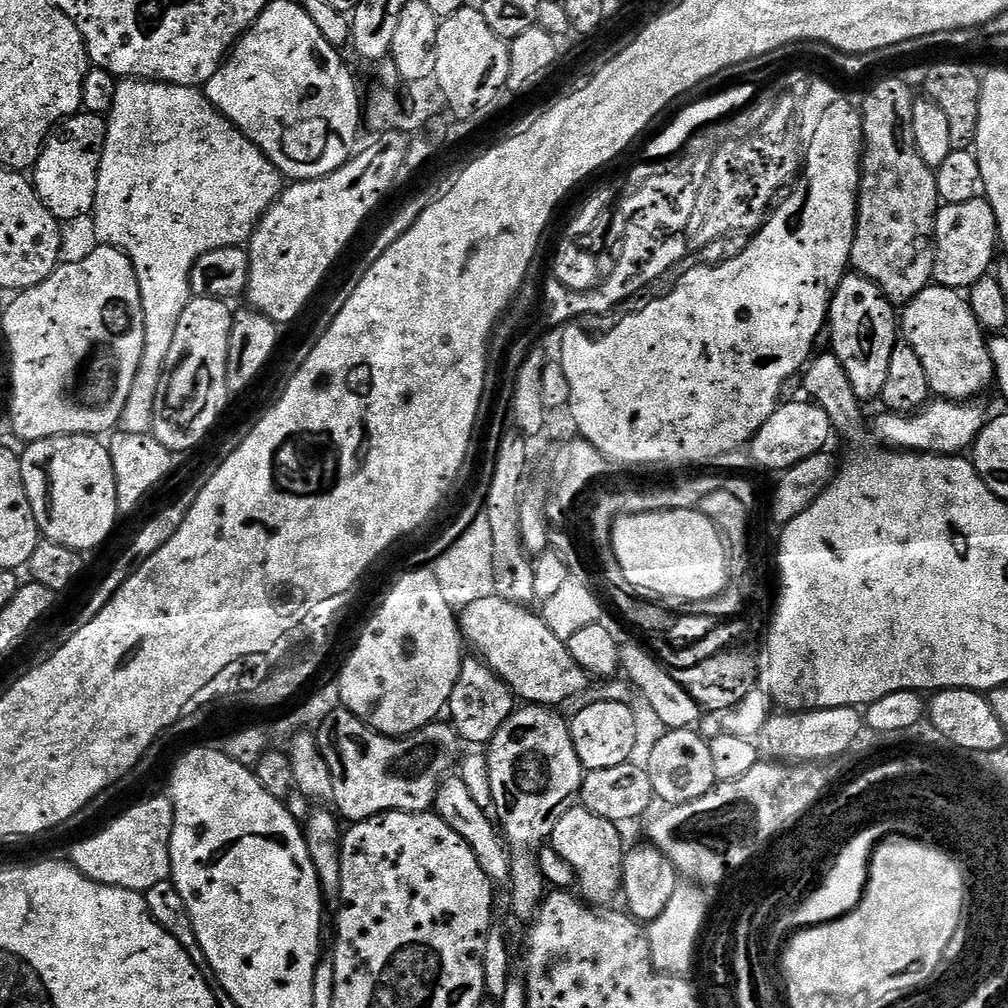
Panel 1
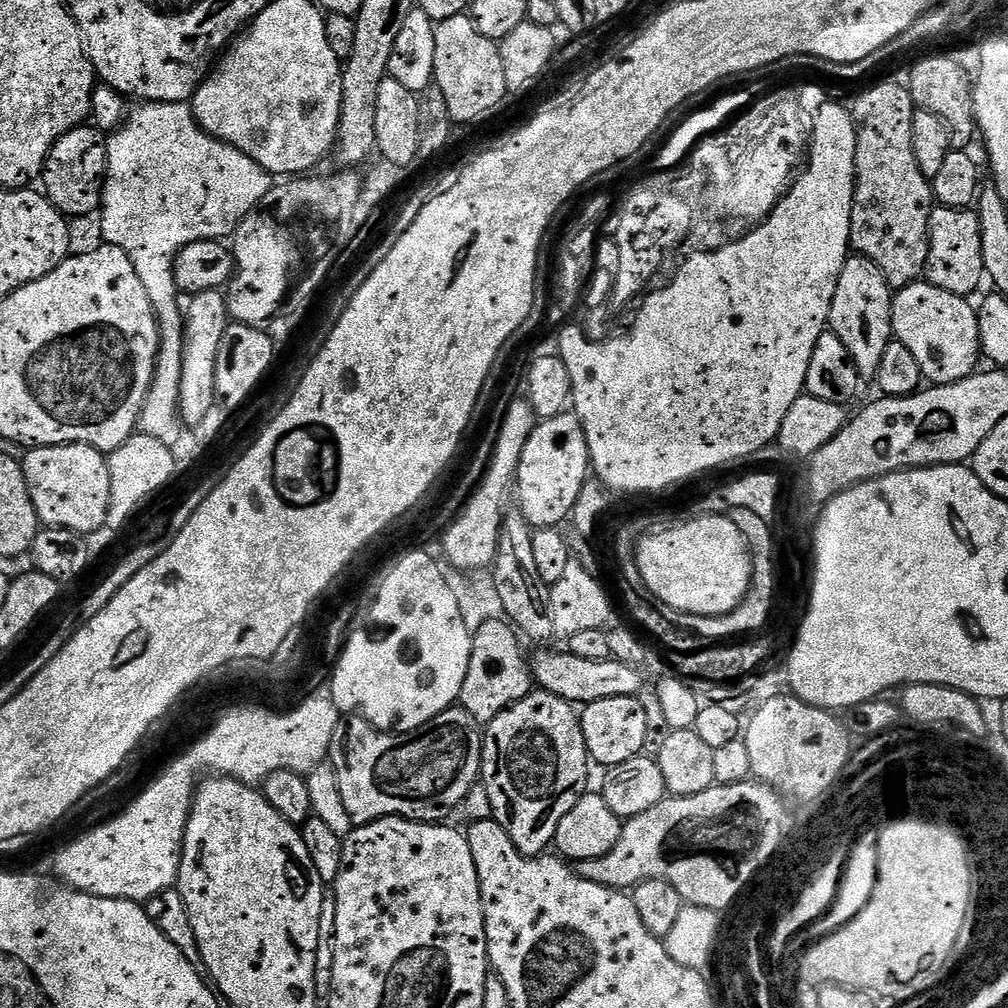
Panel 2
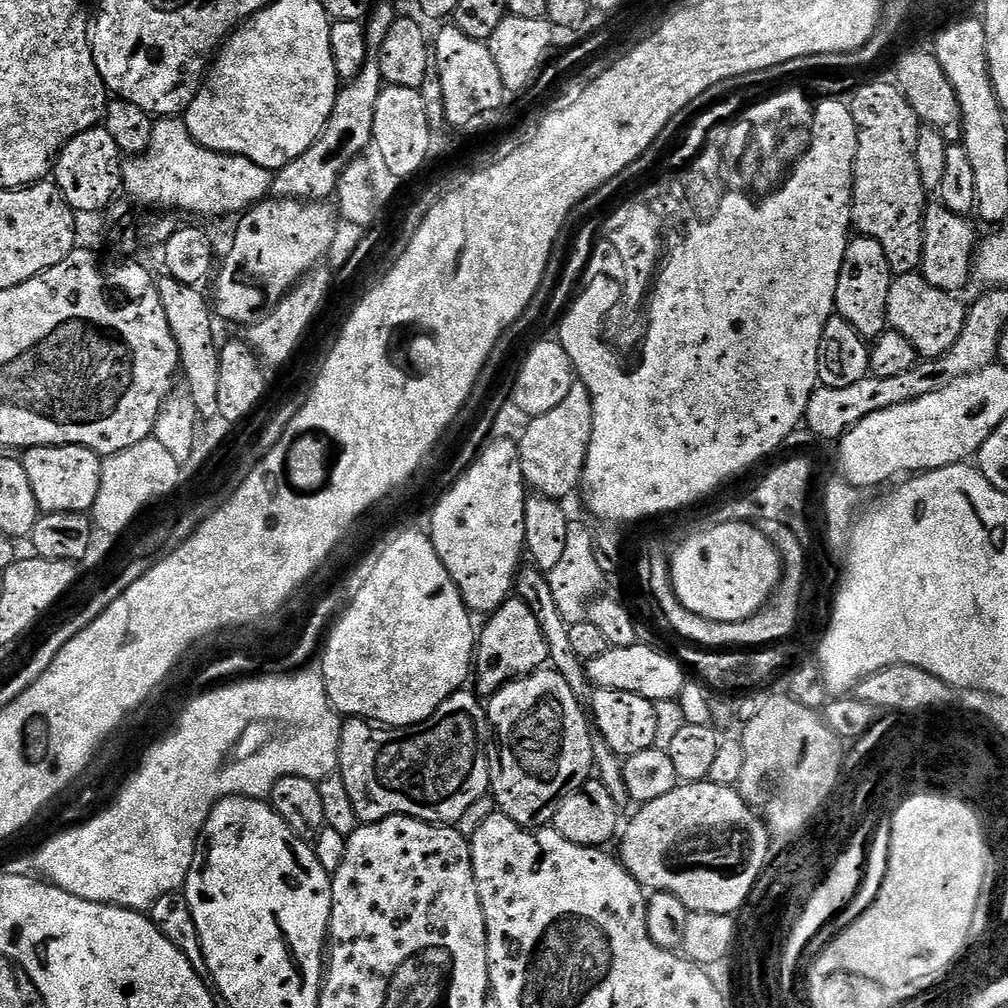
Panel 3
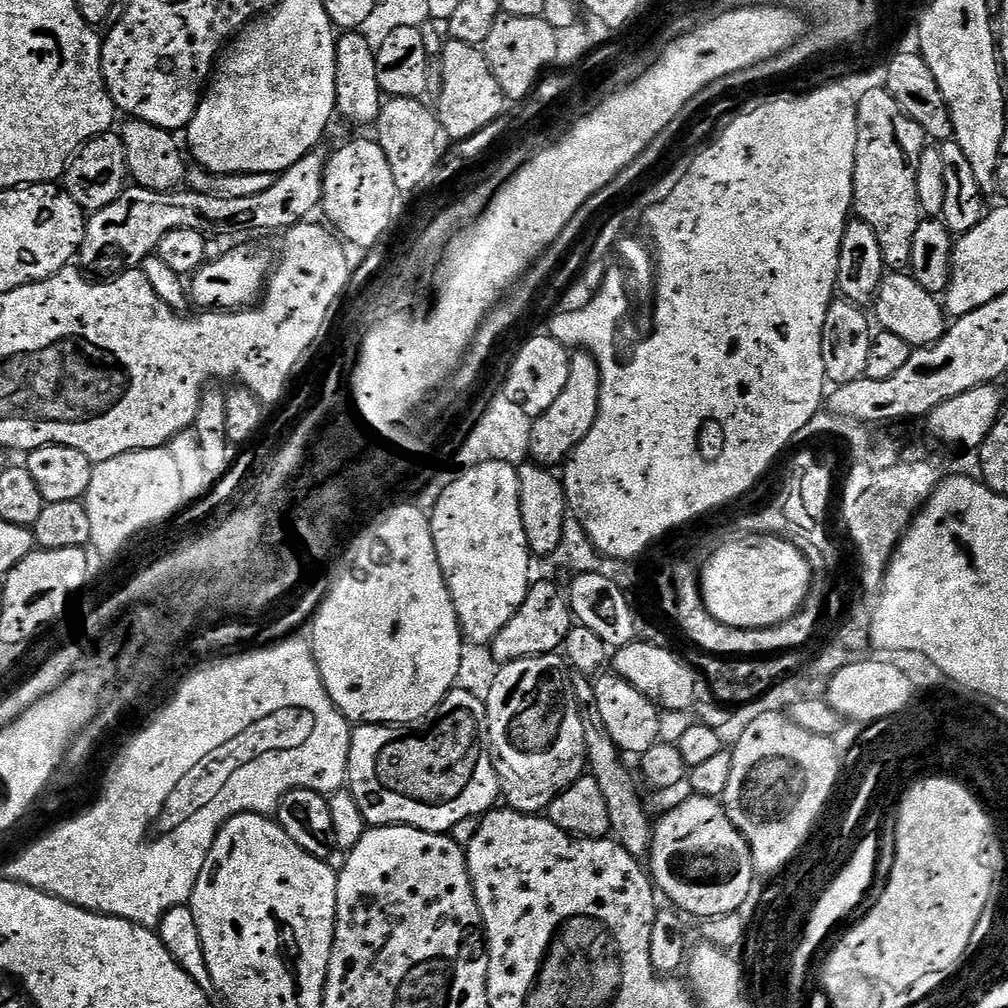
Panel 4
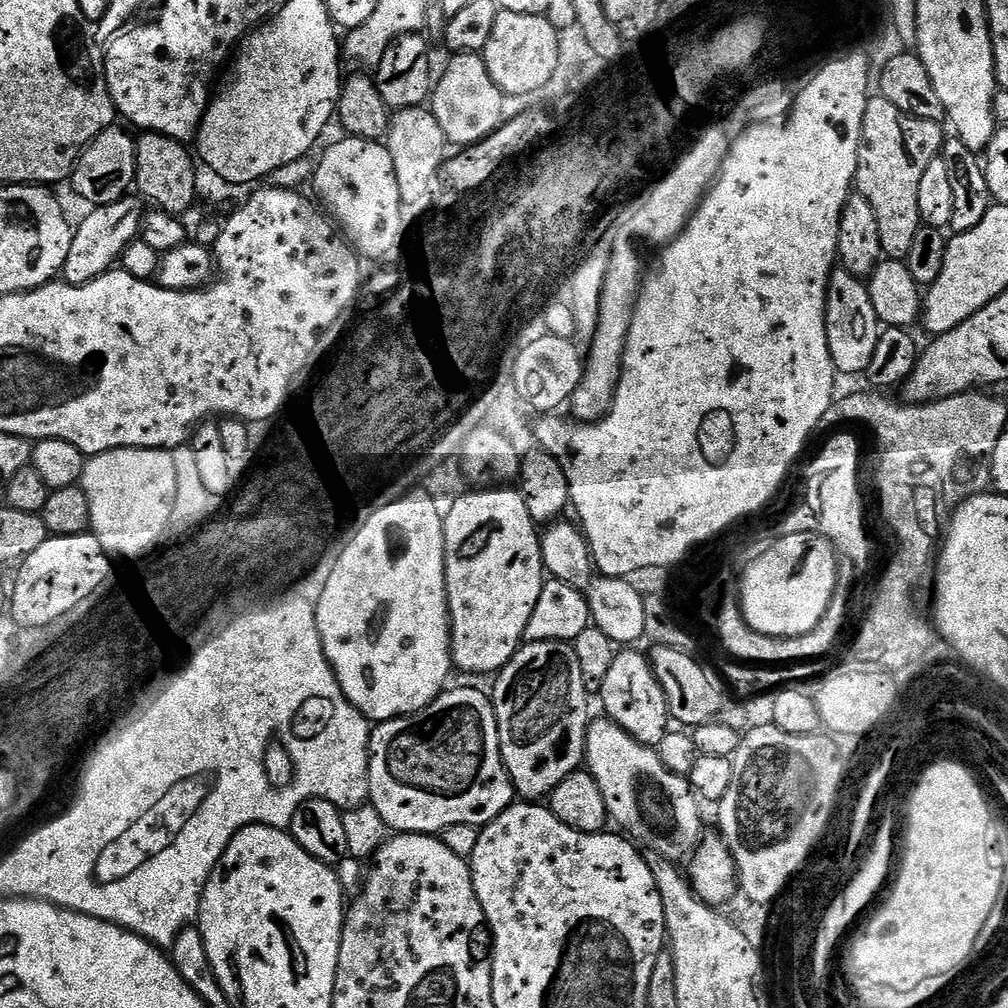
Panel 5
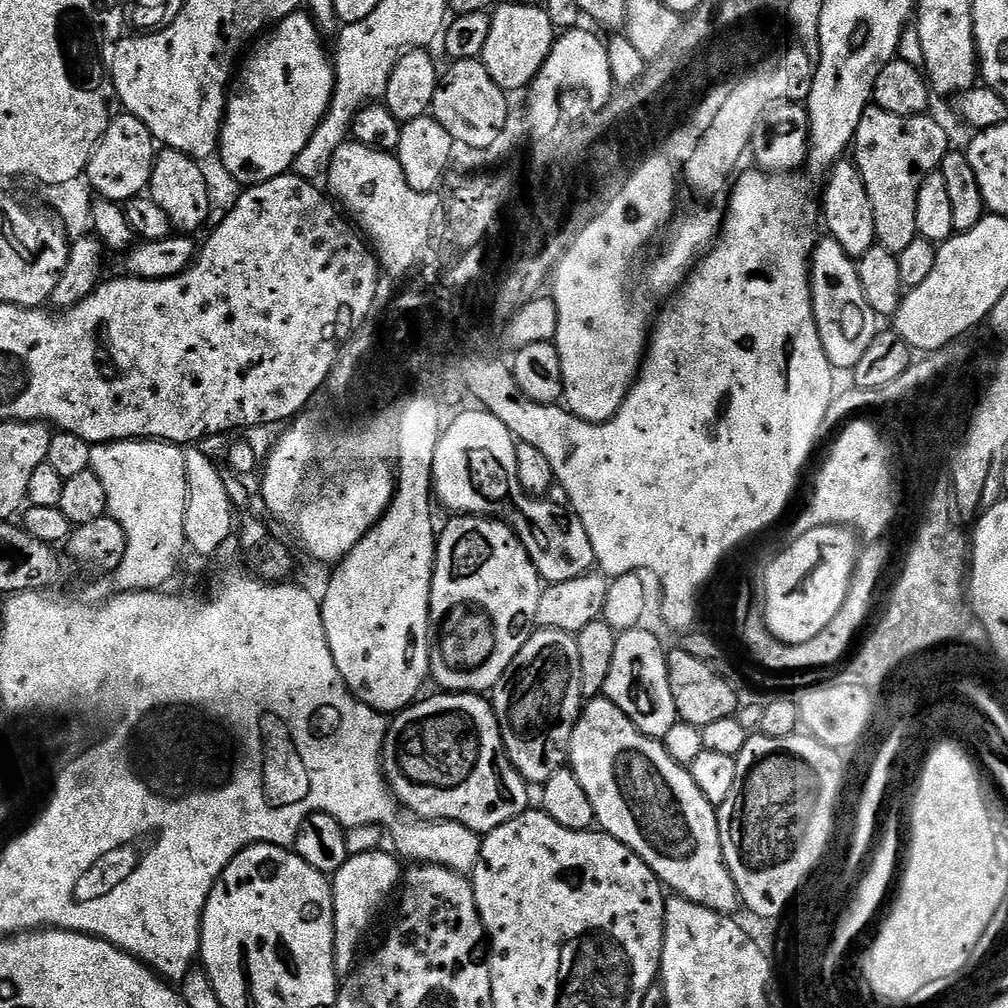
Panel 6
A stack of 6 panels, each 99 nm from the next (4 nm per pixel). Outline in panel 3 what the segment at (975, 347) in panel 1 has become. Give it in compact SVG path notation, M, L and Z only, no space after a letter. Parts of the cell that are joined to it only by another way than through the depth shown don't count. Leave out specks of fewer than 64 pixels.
M919 274L896 276L890 286L890 298L886 302L888 328L910 341L917 357L936 360L950 351L964 329L966 308L956 300L959 299L953 293L930 286L930 282L926 282Z

